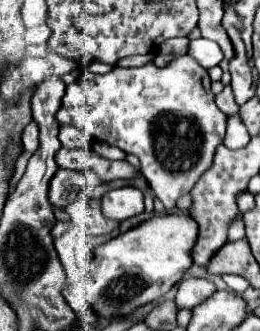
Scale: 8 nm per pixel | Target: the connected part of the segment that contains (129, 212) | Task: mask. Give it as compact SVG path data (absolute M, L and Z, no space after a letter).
M126 185L120 189L112 189L102 197L102 213L108 219L124 221L142 211L144 211L144 195L136 187Z

